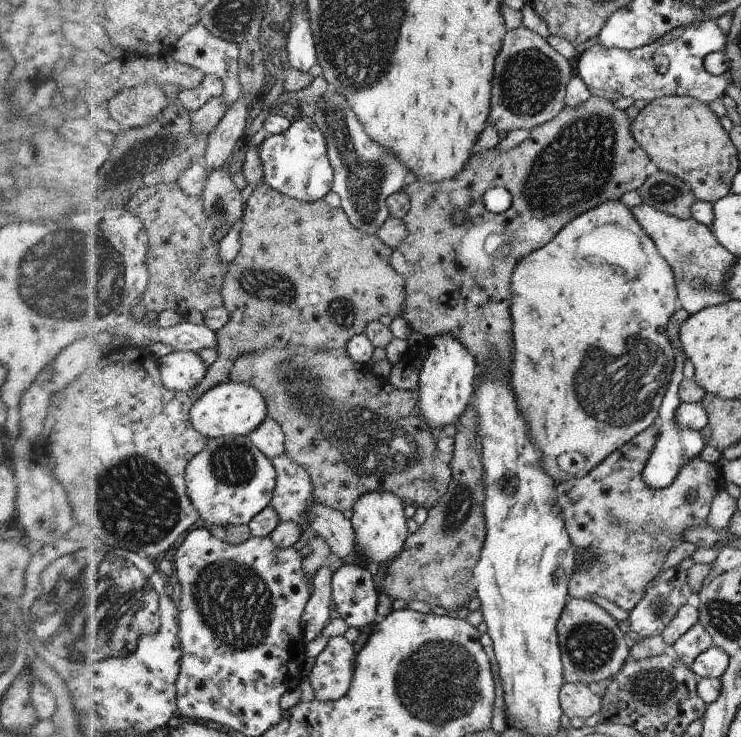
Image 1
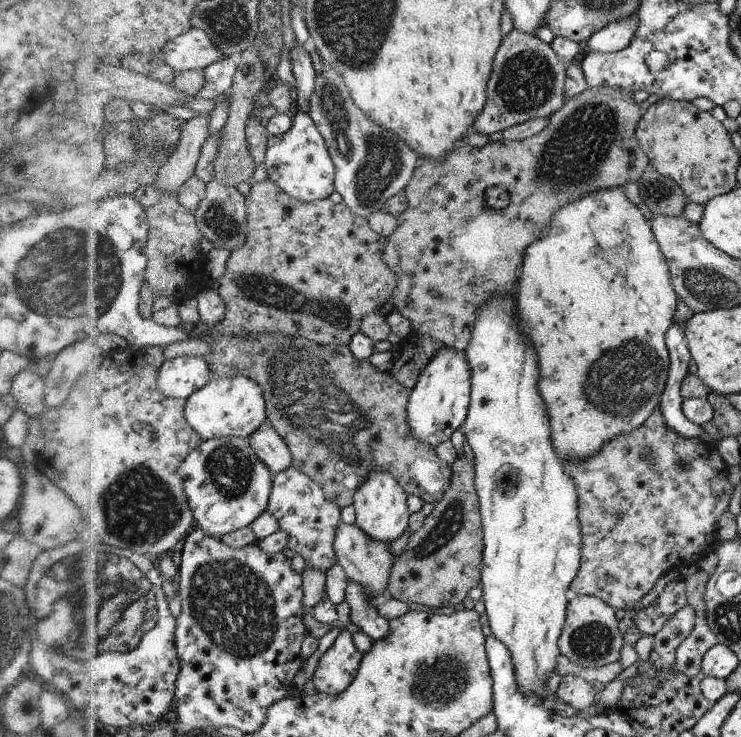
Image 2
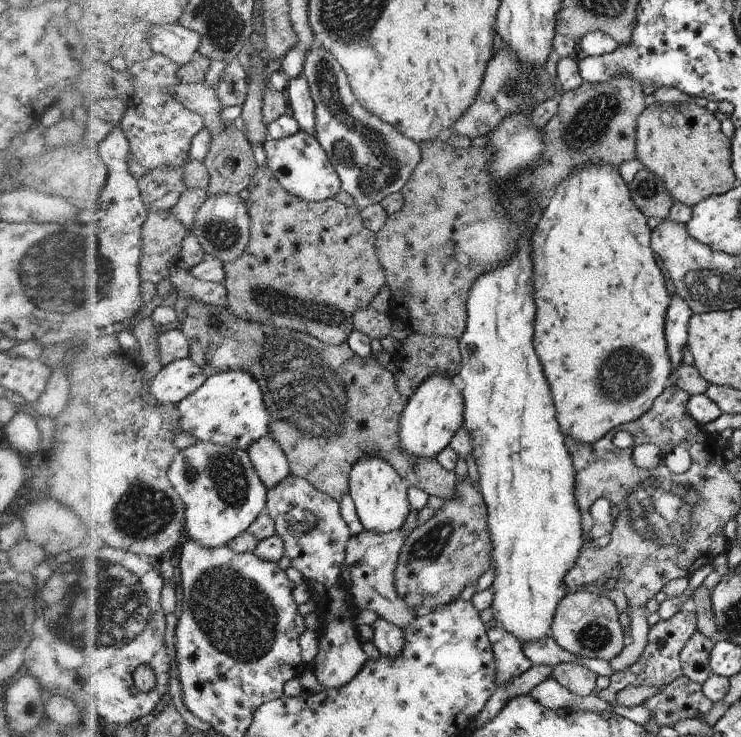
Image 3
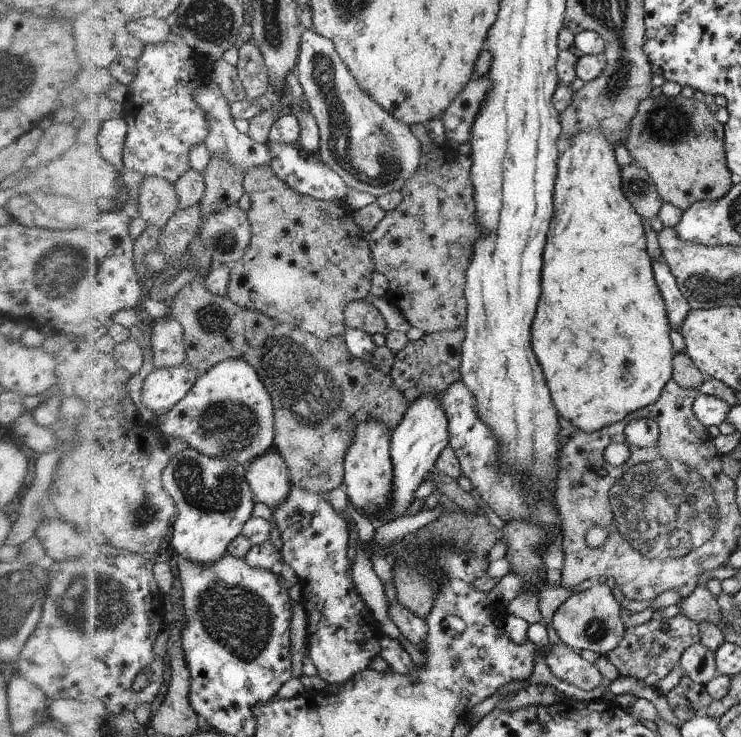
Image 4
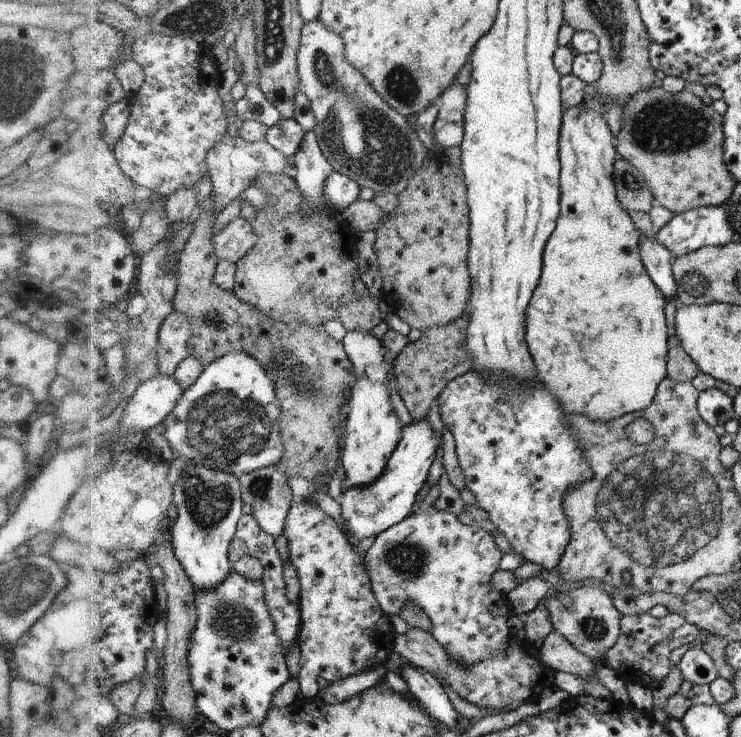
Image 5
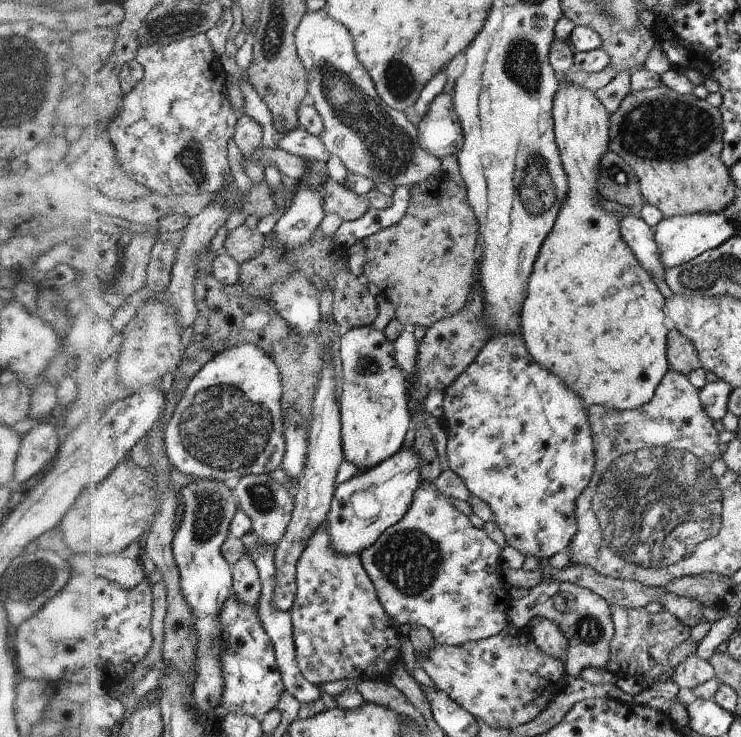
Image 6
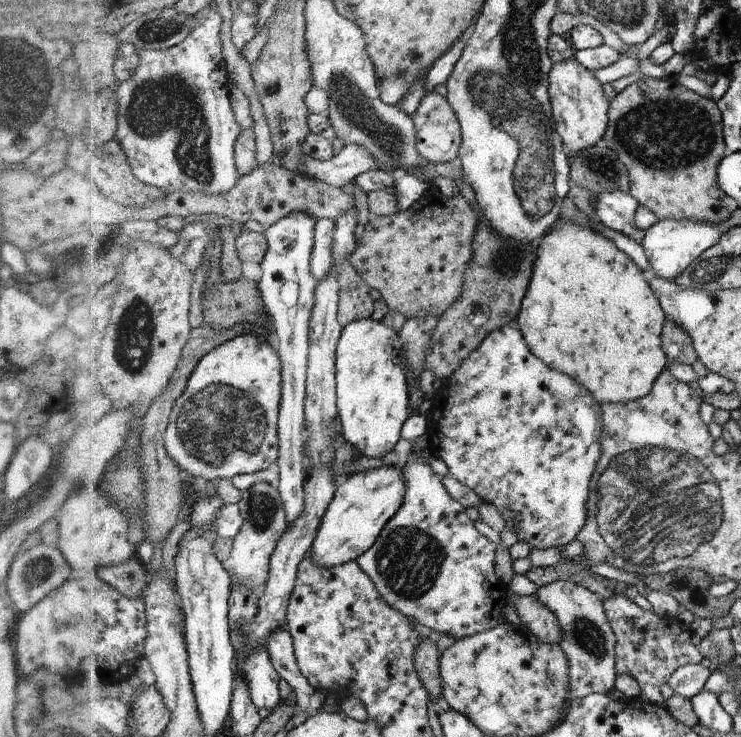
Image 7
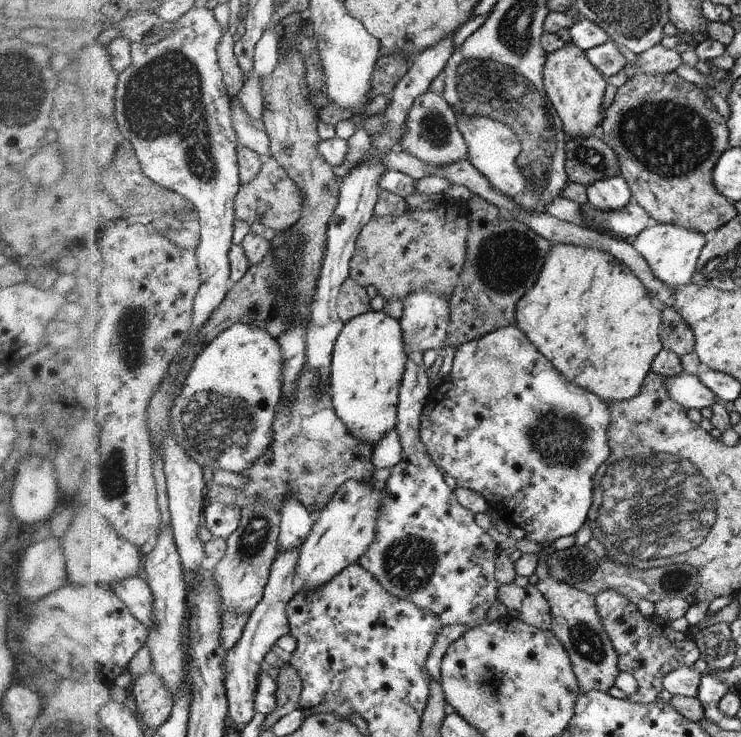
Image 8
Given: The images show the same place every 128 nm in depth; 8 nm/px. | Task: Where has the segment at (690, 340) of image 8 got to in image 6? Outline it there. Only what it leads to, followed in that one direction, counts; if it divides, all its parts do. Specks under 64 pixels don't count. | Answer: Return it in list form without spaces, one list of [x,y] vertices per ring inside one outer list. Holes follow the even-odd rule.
[[[670,329],[669,334],[670,370],[685,374],[687,377],[694,370],[702,368],[698,353],[688,338],[682,336],[678,329]]]

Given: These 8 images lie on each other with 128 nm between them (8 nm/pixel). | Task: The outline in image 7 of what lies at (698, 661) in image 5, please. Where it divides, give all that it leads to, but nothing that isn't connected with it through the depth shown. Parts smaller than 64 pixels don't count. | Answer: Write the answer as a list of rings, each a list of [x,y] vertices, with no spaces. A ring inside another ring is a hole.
[[[688,663],[679,666],[671,675],[667,684],[674,690],[674,694],[691,699],[705,688],[708,676],[712,675],[701,663]]]

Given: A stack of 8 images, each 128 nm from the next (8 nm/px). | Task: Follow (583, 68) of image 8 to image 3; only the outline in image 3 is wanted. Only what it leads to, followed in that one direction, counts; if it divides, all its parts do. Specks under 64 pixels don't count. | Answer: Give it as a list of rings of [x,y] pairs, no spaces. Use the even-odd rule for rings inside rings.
[[[590,164],[558,184],[539,215],[533,235],[532,298],[537,308],[533,345],[542,356],[545,375],[550,376],[562,434],[582,444],[597,443],[614,428],[642,418],[672,378],[673,363],[665,335],[670,296],[650,248],[650,228],[630,194],[616,166]],[[614,354],[616,374],[602,374],[602,366]]]

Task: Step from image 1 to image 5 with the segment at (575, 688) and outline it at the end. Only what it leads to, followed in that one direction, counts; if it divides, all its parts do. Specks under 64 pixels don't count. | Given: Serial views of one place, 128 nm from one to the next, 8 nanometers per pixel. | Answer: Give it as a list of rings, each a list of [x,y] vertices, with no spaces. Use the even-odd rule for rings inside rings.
[[[557,631],[546,636],[541,648],[541,662],[555,672],[568,672],[584,678],[584,694],[594,698],[609,700],[612,693],[595,678],[596,663],[576,650],[566,638]]]

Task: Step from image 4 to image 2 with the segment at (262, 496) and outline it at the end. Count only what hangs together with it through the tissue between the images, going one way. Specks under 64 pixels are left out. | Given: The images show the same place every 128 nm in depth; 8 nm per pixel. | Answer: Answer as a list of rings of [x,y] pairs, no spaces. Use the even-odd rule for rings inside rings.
[[[270,420],[250,440],[254,450],[258,452],[260,460],[266,462],[266,466],[272,470],[275,476],[294,465],[291,446]]]

